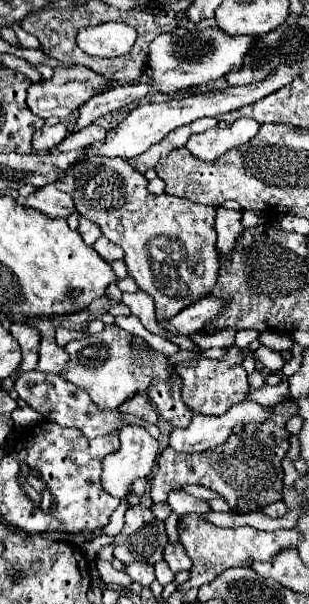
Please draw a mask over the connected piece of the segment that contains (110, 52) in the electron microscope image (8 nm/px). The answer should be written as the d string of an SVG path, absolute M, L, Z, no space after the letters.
M109 22L81 28L77 32L77 46L89 56L117 58L127 54L137 40L137 30L123 22Z

